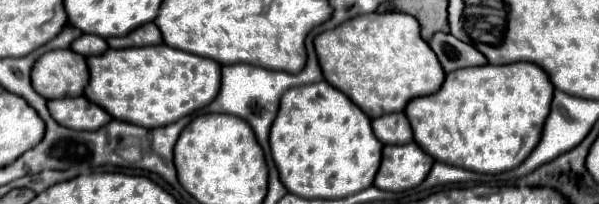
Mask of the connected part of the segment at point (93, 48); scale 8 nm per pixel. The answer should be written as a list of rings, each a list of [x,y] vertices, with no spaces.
[[[81,35],[79,39],[75,39],[75,41],[71,43],[71,51],[79,53],[79,55],[83,55],[83,57],[101,55],[105,49],[107,49],[105,39],[103,39],[103,37],[97,37],[97,35]]]

